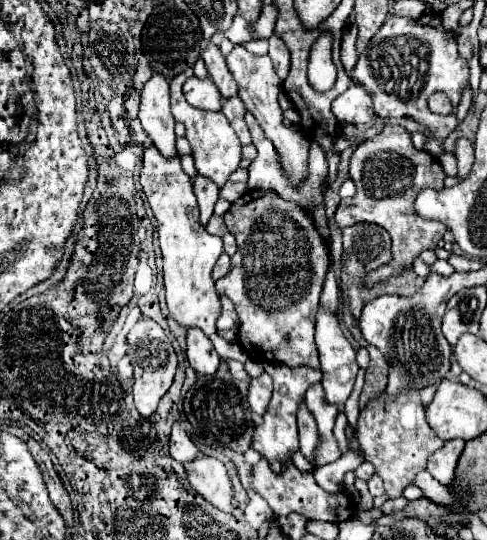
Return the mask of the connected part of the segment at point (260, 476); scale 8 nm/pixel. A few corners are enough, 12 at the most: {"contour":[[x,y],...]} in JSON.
{"contour":[[292,461],[252,469],[252,487],[274,515],[342,523],[356,513],[346,493],[324,491]]}

